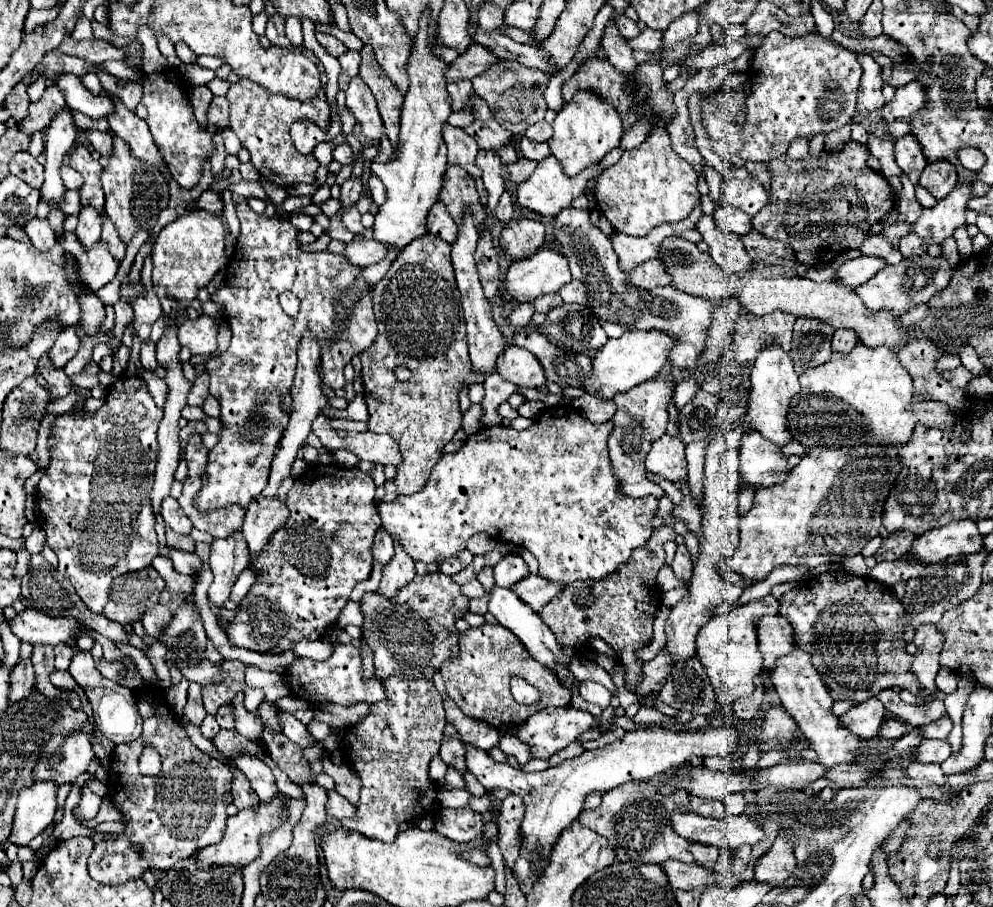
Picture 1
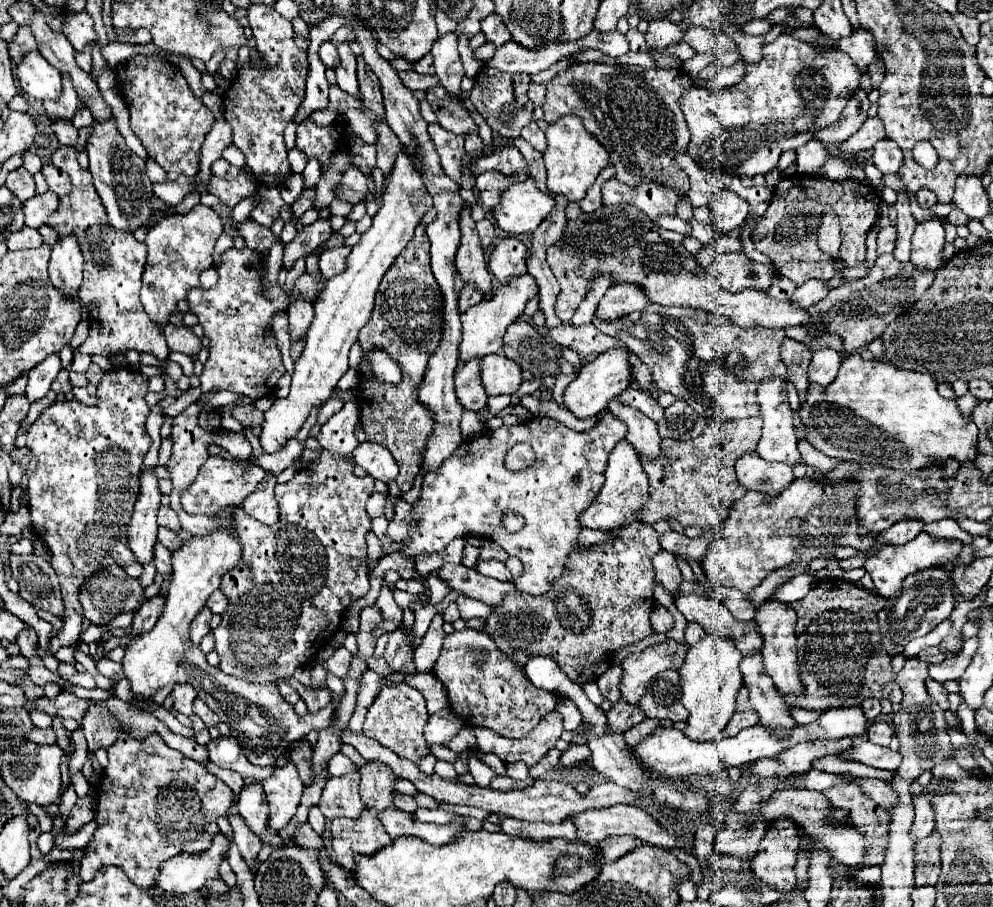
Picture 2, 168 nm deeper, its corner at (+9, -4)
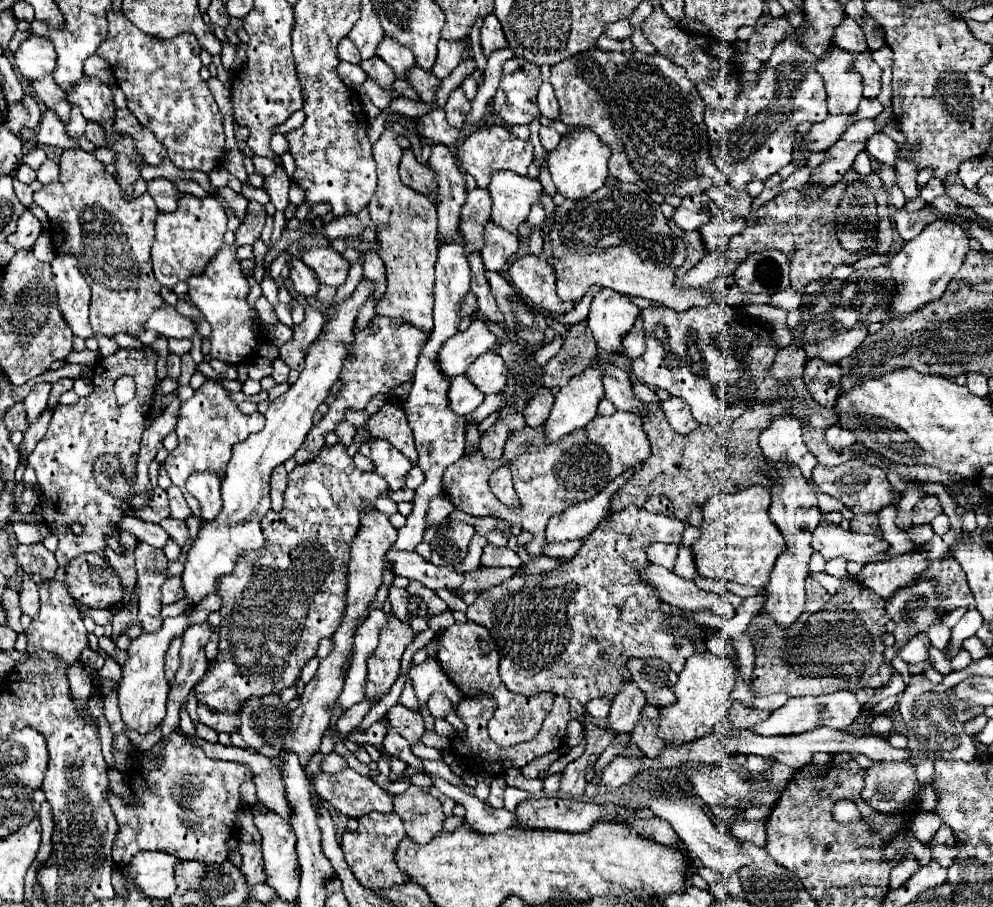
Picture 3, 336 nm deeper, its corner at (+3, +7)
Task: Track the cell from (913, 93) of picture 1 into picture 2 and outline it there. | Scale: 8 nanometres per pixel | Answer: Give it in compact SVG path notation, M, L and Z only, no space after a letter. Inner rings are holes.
M867 117L867 121L861 125L861 129L851 139L841 143L837 149L843 157L855 157L861 151L873 149L875 143L879 143L881 139L885 139L881 119L879 117Z

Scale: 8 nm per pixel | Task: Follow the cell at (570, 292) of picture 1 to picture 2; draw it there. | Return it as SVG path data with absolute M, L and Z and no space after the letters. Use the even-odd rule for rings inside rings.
M633 205L599 207L593 213L583 213L577 219L567 221L563 237L547 249L547 259L561 285L561 293L555 303L555 313L561 321L569 321L573 317L579 303L587 297L589 283L601 275L609 275L613 285L639 285L649 303L707 311L715 317L727 317L739 327L783 329L789 325L799 325L809 317L805 309L793 307L789 301L771 299L759 291L741 291L737 295L723 291L707 279L685 247L661 239L655 223Z

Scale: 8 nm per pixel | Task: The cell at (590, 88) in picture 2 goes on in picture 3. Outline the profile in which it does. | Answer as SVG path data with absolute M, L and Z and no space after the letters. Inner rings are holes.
M591 48L591 50L585 50L581 54L575 54L555 66L551 66L551 84L555 88L555 96L559 100L559 120L569 124L569 126L587 126L589 130L593 130L609 148L611 148L611 158L609 158L609 174L619 178L621 182L631 182L635 184L637 188L645 190L645 192L659 192L659 194L679 194L679 196L687 196L687 194L699 194L699 192L705 192L711 184L723 184L727 182L727 176L723 176L723 172L719 172L719 168L715 168L715 164L711 162L709 158L709 148L707 148L707 128L705 128L705 122L703 122L703 110L705 110L705 104L703 104L703 98L699 96L695 84L689 80L685 68L677 66L675 62L671 62L669 58L665 56L649 56L649 54L643 54L639 50L635 52L605 52L605 50L597 50L597 48Z

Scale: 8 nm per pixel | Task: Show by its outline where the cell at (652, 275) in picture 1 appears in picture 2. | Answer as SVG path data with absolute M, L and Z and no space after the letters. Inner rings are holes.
M621 283L621 287L607 289L603 299L599 301L595 315L603 323L611 323L633 311L643 311L645 305L647 305L647 299L641 295L641 291L637 291L637 287L625 287L625 283Z

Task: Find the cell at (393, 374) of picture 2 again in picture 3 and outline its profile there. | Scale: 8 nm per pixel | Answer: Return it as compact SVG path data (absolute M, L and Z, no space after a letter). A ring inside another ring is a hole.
M375 316L365 330L355 330L355 346L351 348L351 354L347 356L341 372L343 386L339 390L339 396L329 404L329 412L323 416L321 424L313 426L311 432L307 434L307 440L301 444L301 448L295 452L295 462L297 464L307 464L311 462L321 448L325 446L323 436L327 432L333 432L339 422L343 422L343 412L345 408L365 408L369 398L375 394L389 394L395 386L407 382L415 374L415 362L417 356L427 342L427 334L417 330L415 326L399 320L399 318L385 318L385 316Z

